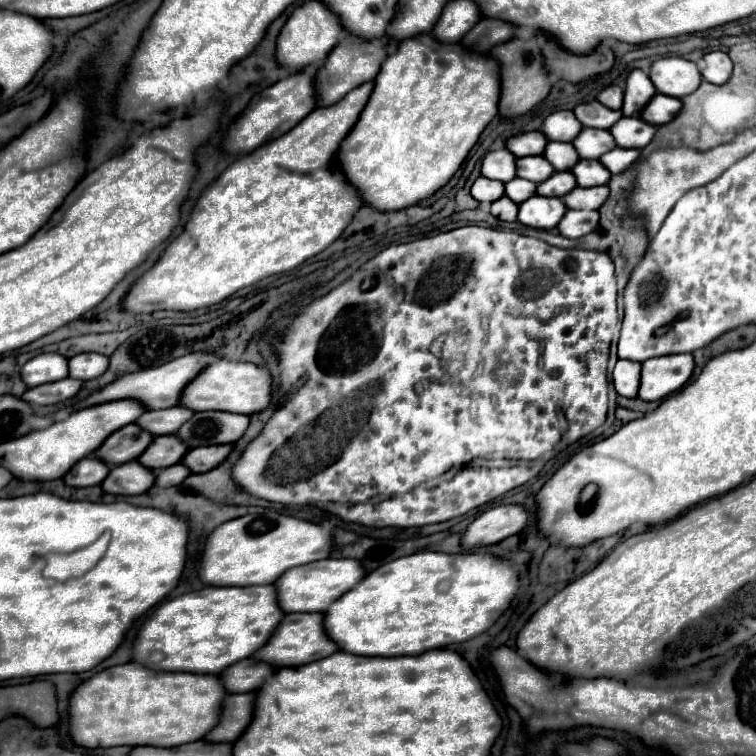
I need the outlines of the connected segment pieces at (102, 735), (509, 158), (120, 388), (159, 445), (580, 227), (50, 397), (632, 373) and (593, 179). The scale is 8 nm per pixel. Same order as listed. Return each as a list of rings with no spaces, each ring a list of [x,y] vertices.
[[[135,663],[115,665],[89,681],[79,685],[71,697],[71,735],[81,747],[115,747],[115,745],[157,745],[177,747],[191,741],[203,739],[221,717],[221,705],[227,693],[219,685],[217,675],[195,675],[195,673],[155,673],[155,669],[143,669]]]
[[[499,149],[499,151],[491,151],[485,155],[483,159],[483,167],[481,173],[483,177],[515,177],[517,175],[517,165],[515,165],[517,157],[507,151],[507,149]]]
[[[197,351],[197,353],[187,353],[183,357],[177,357],[165,365],[153,367],[153,369],[145,369],[141,373],[129,373],[119,377],[117,381],[109,383],[107,387],[103,387],[101,391],[93,393],[91,397],[87,397],[79,407],[89,407],[89,405],[99,405],[99,403],[107,403],[107,401],[115,401],[115,399],[139,399],[147,409],[169,409],[179,405],[181,401],[181,393],[183,389],[215,359],[213,353],[207,351]]]
[[[159,435],[139,457],[139,463],[149,469],[165,469],[179,463],[185,457],[187,449],[187,443],[179,441],[175,435]]]
[[[567,211],[565,217],[559,221],[557,229],[567,239],[579,239],[599,223],[599,211]]]
[[[67,377],[67,379],[55,381],[55,383],[45,383],[45,385],[27,389],[23,393],[23,399],[31,401],[33,405],[57,405],[57,403],[65,403],[67,399],[75,397],[79,393],[81,385],[83,385],[83,381]]]
[[[619,359],[615,369],[613,369],[615,391],[623,397],[637,397],[639,375],[641,375],[641,363]]]
[[[579,161],[571,173],[577,177],[579,187],[595,187],[595,185],[607,185],[611,179],[611,173],[601,161]]]

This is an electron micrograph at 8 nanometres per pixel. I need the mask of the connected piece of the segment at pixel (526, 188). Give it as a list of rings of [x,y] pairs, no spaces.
[[[515,177],[509,183],[505,183],[505,195],[511,201],[515,201],[517,205],[523,203],[527,197],[533,197],[535,195],[535,189],[537,189],[537,183],[527,181],[527,179],[519,179],[519,177]]]

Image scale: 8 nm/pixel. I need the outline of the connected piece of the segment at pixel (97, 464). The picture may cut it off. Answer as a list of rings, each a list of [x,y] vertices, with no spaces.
[[[89,455],[85,459],[81,459],[65,477],[63,481],[71,487],[91,487],[91,485],[99,485],[103,483],[103,477],[107,477],[107,473],[111,471],[111,467],[107,463],[103,463],[99,457]]]

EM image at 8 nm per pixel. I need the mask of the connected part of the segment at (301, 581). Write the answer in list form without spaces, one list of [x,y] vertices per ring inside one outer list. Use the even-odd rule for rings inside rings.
[[[323,559],[315,561],[311,565],[301,565],[299,569],[289,569],[279,577],[275,583],[279,605],[285,613],[297,613],[297,611],[325,611],[329,605],[333,605],[347,589],[353,589],[363,577],[367,575],[367,569],[357,559]]]

